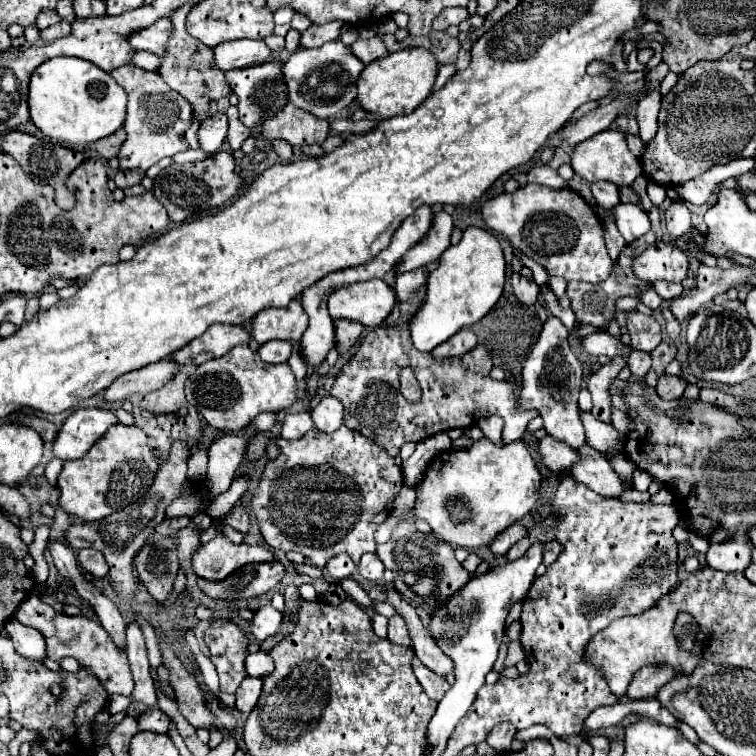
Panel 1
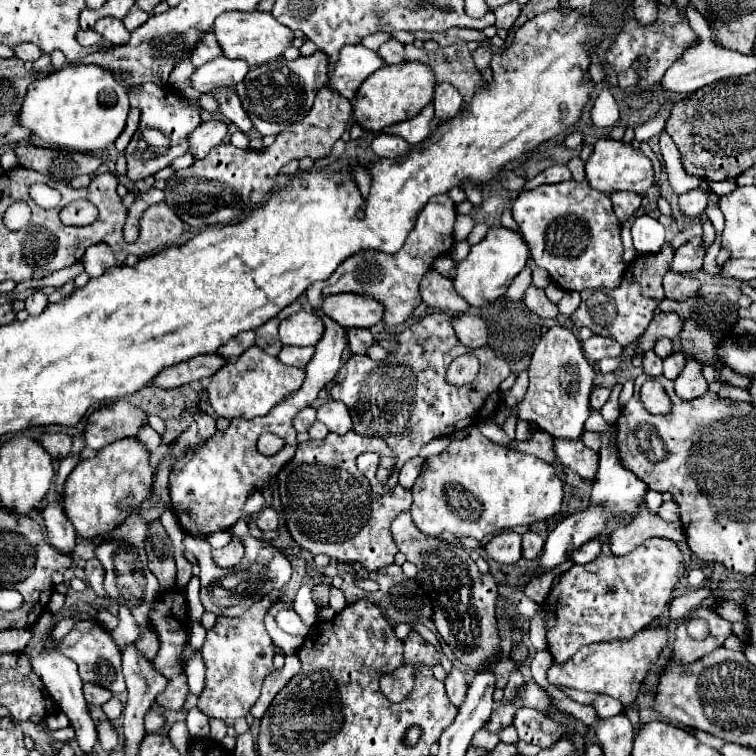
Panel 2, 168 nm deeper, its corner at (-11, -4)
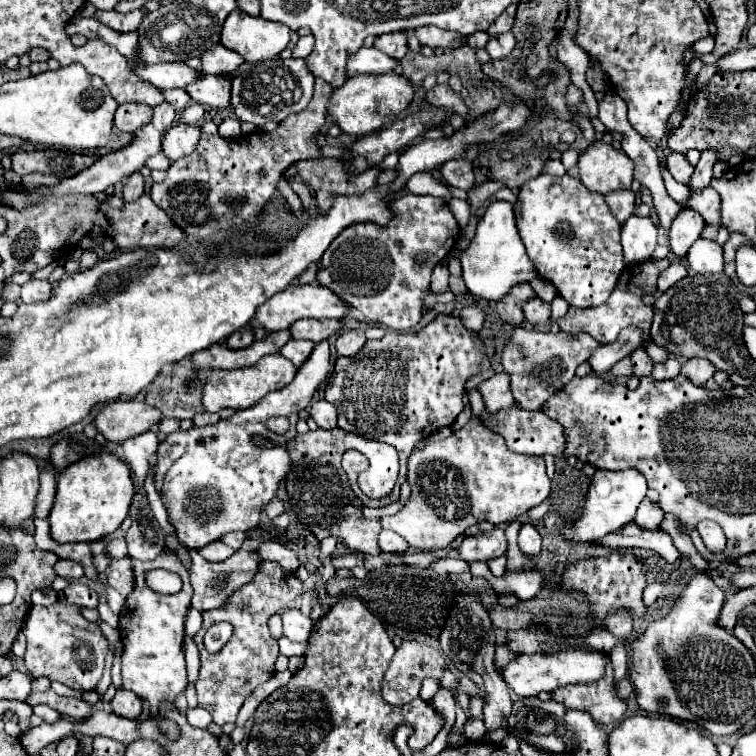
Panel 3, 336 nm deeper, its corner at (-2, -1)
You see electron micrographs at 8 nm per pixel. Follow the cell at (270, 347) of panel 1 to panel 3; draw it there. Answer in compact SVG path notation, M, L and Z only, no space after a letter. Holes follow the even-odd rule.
M288 340L282 348L280 348L280 354L284 358L288 358L290 362L294 362L296 366L302 366L304 360L310 356L314 344L310 340Z

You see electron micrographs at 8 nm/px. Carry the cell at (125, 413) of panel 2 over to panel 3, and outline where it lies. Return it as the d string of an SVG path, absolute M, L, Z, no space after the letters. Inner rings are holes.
M118 400L106 404L98 412L94 426L108 442L124 442L132 436L138 436L154 428L154 424L160 418L162 414L158 414L158 410L138 400L130 400L130 402Z

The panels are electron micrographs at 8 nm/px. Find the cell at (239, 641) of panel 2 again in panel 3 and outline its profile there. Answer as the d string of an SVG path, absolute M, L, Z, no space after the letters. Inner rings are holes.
M262 562L262 570L258 570L250 586L242 586L242 590L238 590L238 594L234 594L234 598L230 598L226 606L218 610L202 612L204 624L200 632L194 636L194 642L198 644L198 650L200 650L200 660L202 660L200 676L196 682L196 694L198 706L210 712L216 724L232 724L246 696L250 696L258 684L266 682L274 674L278 642L270 636L268 618L276 614L278 610L290 606L290 602L300 594L302 594L302 582L294 574L286 574L274 562ZM220 620L230 622L234 626L234 634L220 652L210 654L204 648L202 638L206 628Z

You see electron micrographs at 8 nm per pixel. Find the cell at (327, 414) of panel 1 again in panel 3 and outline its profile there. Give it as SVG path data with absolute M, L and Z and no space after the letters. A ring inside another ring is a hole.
M318 400L310 406L310 416L314 418L314 422L322 428L322 430L330 430L336 426L338 420L338 412L336 406L326 402L326 400Z

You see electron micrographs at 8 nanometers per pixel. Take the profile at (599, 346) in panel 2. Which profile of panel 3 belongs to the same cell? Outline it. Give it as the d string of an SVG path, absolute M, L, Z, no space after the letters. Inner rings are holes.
M516 328L512 340L502 354L504 372L510 374L512 394L524 410L540 410L554 394L562 392L566 384L576 376L576 368L586 362L598 348L598 342L590 334L542 334L534 330Z

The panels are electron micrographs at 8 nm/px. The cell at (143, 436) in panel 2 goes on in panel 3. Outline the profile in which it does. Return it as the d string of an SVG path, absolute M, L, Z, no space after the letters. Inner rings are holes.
M152 430L122 442L124 460L132 468L134 490L142 496L146 496L144 480L146 480L146 474L148 474L148 468L150 468L150 458L156 454L156 448L158 448L158 438L156 438L156 432L152 432Z

